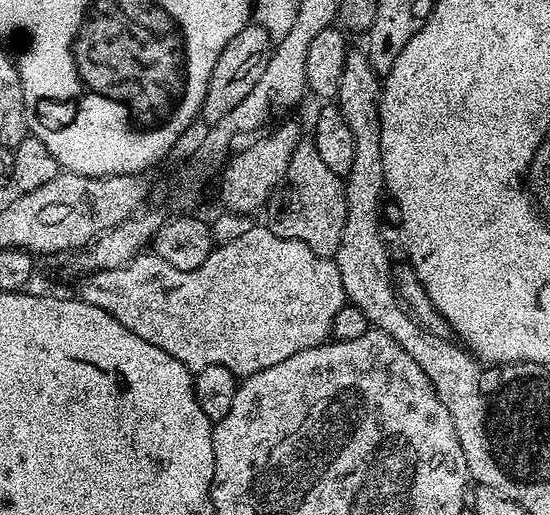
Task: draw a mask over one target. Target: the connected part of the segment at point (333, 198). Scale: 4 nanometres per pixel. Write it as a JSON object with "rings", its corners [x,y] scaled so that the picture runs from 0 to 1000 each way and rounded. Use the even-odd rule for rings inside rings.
{"rings":[[[544,272],[538,293],[524,317],[520,350],[498,369],[496,383],[484,392],[482,443],[493,445],[516,464],[553,472],[584,499],[605,501],[618,480],[618,456],[625,449],[629,423],[629,363],[624,346],[596,332],[582,293],[575,293],[569,272]]]}

